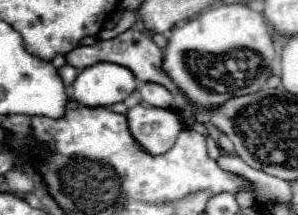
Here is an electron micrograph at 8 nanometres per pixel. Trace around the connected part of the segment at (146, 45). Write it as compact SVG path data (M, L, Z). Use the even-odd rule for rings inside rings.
M131 28L111 40L99 40L93 46L77 46L75 50L65 54L65 60L69 66L73 66L77 70L85 70L85 68L99 64L99 62L113 62L113 64L129 68L135 74L135 78L141 82L155 82L155 84L165 86L171 94L179 94L179 96L183 94L175 86L175 82L169 78L169 74L161 68L163 66L163 50L159 46L155 46L155 42L151 40L151 36L145 30L139 30L139 28Z

